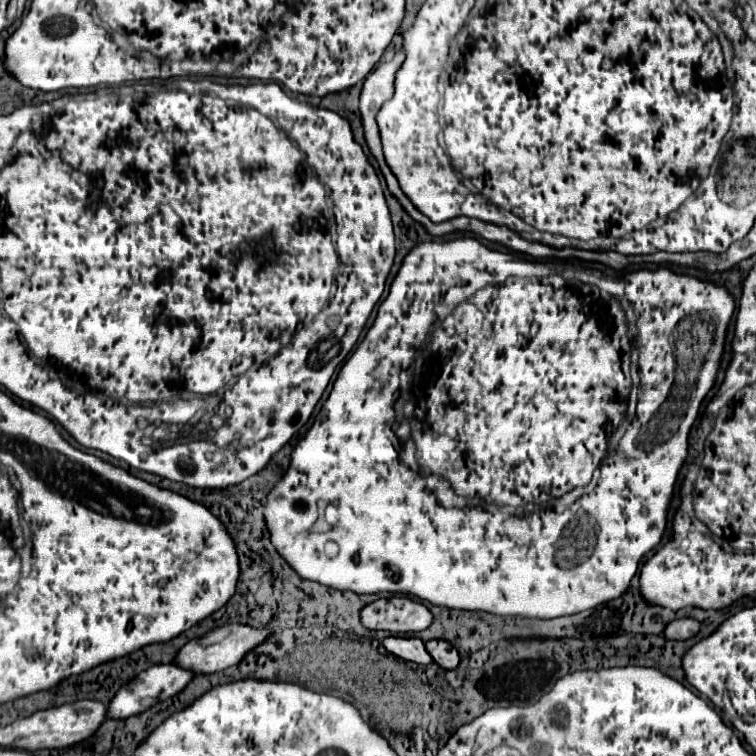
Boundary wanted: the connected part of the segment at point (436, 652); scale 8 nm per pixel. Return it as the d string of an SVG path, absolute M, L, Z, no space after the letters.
M429 640L425 644L433 662L437 662L445 670L453 670L459 664L459 652L447 640Z

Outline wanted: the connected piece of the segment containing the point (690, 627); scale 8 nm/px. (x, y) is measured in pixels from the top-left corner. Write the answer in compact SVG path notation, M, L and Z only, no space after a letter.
M679 618L679 620L673 620L665 626L665 638L671 638L671 640L685 640L685 638L691 638L693 634L699 632L699 622L693 620L693 618Z

